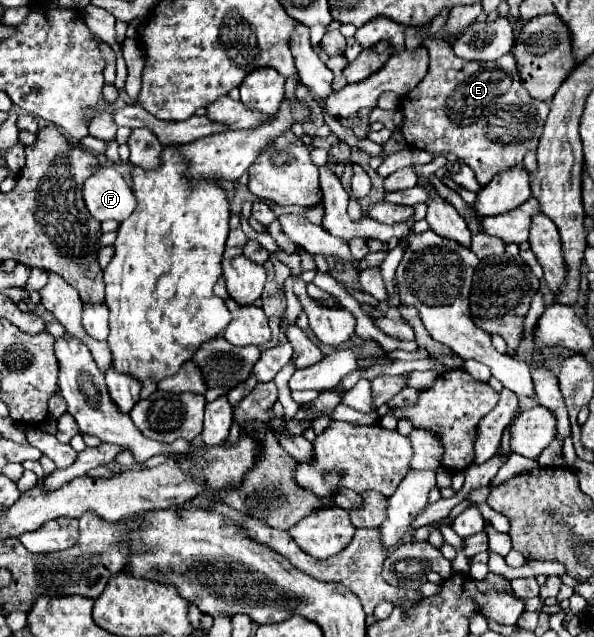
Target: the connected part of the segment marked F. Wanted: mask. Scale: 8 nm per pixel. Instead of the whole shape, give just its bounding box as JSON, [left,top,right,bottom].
[83,166,137,222]

